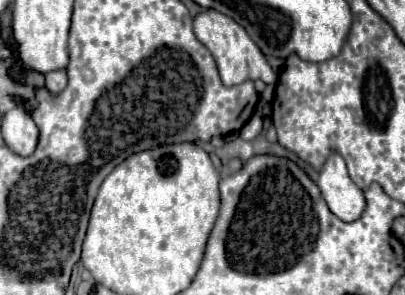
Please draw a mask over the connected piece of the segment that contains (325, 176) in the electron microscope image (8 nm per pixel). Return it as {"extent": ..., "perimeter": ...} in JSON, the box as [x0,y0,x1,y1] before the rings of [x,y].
{"extent":[318,153,366,221],"perimeter":[[[332,153],[320,167],[318,187],[330,211],[342,221],[354,221],[366,207],[362,191],[350,179],[346,163],[340,153]]]}

